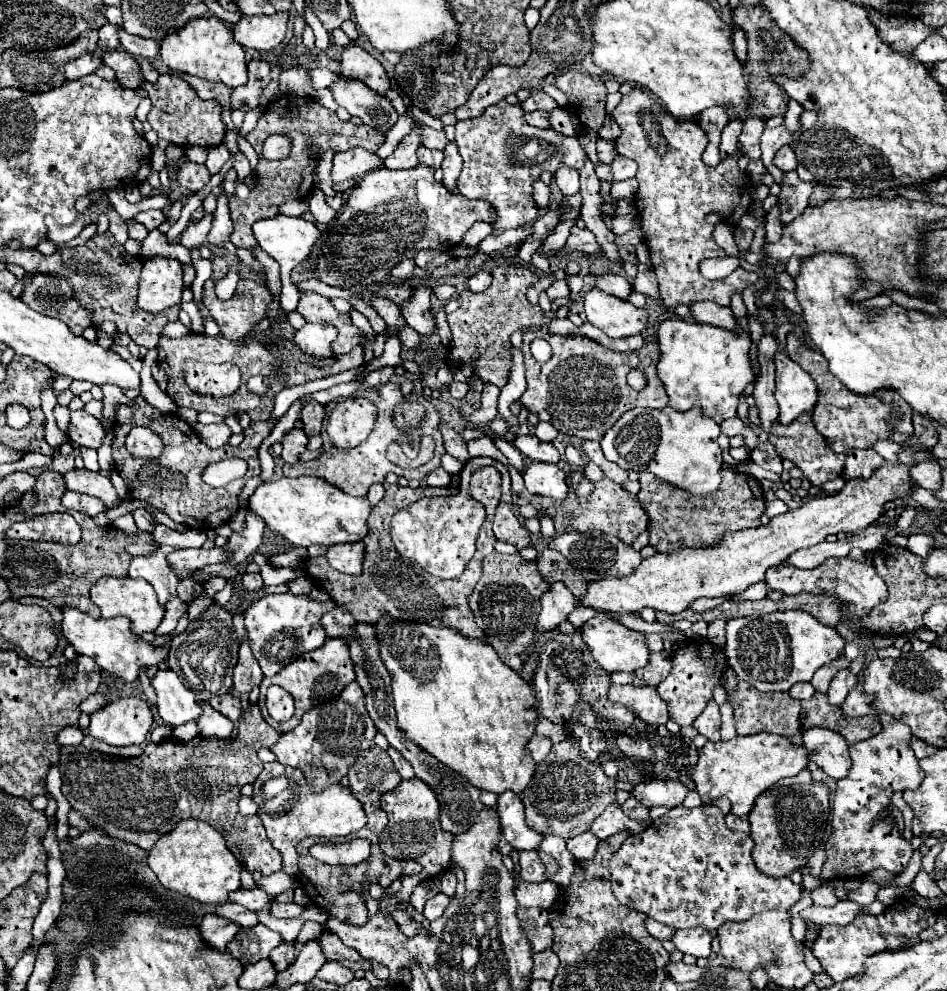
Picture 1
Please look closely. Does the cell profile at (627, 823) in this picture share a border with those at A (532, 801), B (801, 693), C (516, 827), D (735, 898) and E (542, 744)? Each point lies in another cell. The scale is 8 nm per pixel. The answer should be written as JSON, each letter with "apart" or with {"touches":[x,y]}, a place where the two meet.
{"A":{"touches":[601,812]},"B":"apart","C":"apart","D":{"touches":[637,834]},"E":"apart"}

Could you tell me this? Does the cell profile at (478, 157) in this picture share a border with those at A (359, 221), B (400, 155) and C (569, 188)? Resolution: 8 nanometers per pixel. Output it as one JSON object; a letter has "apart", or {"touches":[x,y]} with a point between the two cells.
{"A":{"touches":[485,201]},"B":"apart","C":{"touches":[567,166]}}

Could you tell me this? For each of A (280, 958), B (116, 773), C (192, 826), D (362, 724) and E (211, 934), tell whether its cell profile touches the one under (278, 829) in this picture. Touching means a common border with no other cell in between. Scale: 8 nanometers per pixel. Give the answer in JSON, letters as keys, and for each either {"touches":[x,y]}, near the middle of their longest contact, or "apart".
{"A":"apart","B":{"touches":[270,841]},"C":"apart","D":{"touches":[305,777]},"E":"apart"}

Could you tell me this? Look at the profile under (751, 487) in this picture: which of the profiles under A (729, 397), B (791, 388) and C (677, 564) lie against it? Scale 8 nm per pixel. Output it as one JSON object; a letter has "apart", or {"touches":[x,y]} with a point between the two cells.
{"A":"apart","B":"apart","C":{"touches":[709,546]}}

